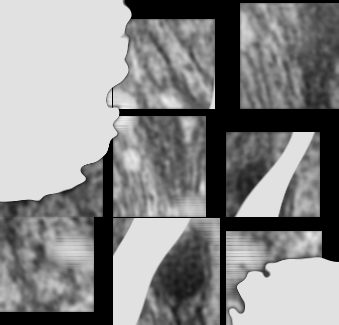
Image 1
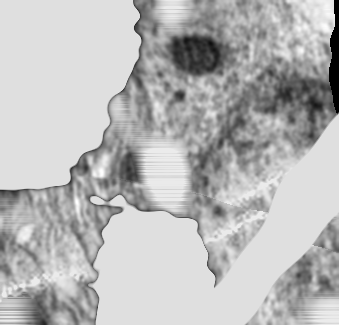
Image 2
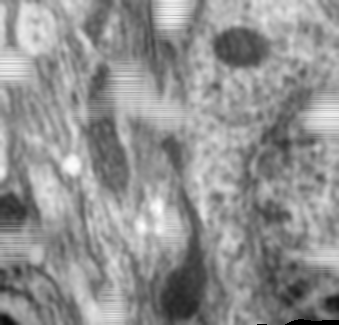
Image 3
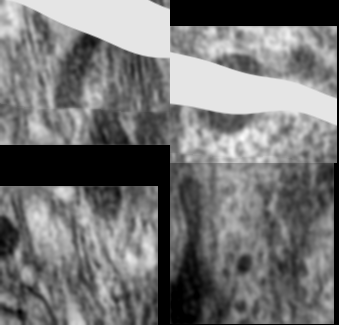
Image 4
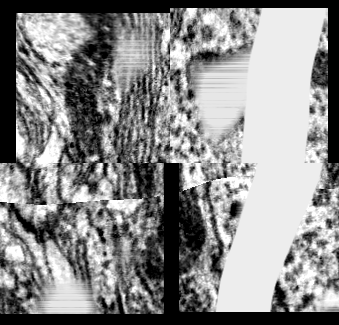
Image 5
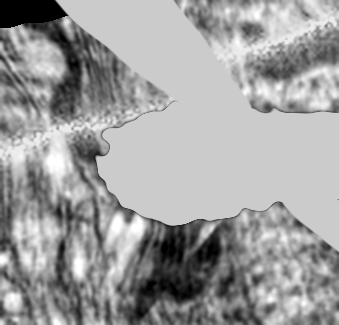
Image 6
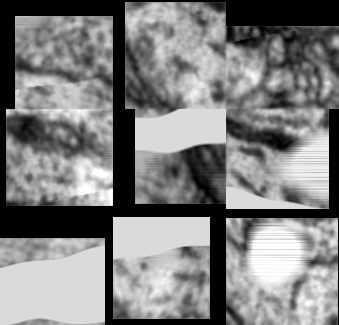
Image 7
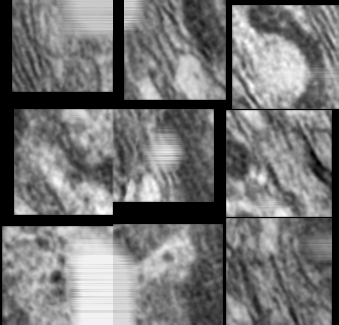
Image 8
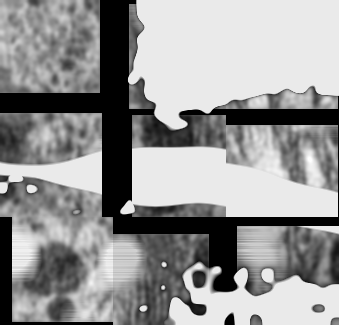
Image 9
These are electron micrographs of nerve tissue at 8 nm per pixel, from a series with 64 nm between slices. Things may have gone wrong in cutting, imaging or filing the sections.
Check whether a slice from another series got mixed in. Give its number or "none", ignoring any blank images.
7

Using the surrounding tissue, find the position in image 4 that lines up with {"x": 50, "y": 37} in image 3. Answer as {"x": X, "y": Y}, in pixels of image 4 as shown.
{"x": 17, "y": 17}

